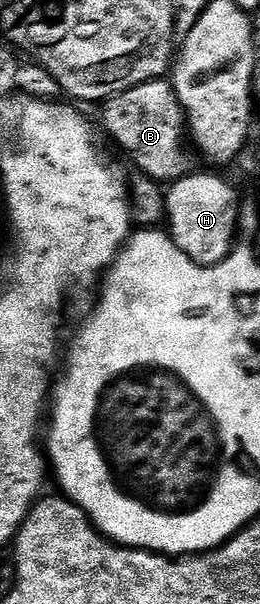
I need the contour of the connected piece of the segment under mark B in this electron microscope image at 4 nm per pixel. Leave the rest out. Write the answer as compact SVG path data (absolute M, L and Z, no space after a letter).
M153 78L136 88L113 94L101 103L100 110L102 126L110 133L111 140L124 153L134 157L145 177L153 178L159 184L173 184L195 173L195 155L188 145L186 113L169 81Z

